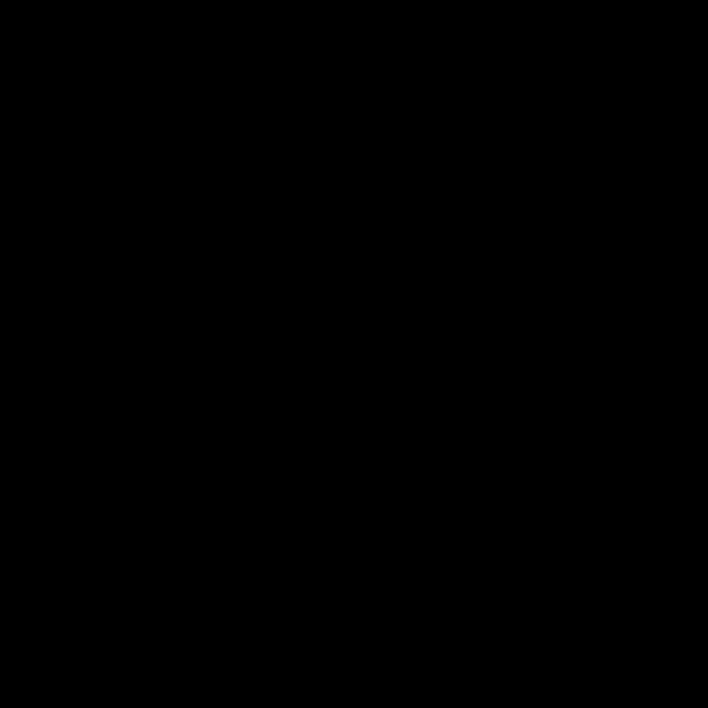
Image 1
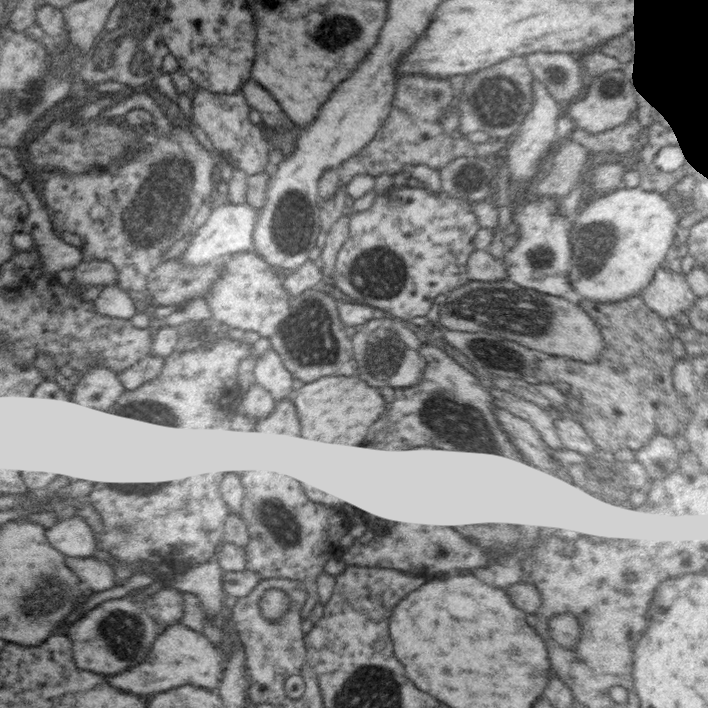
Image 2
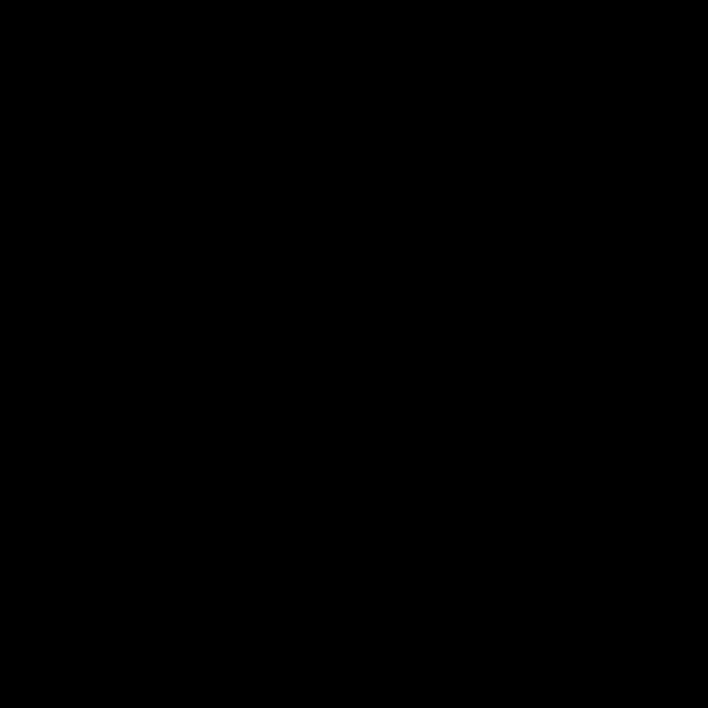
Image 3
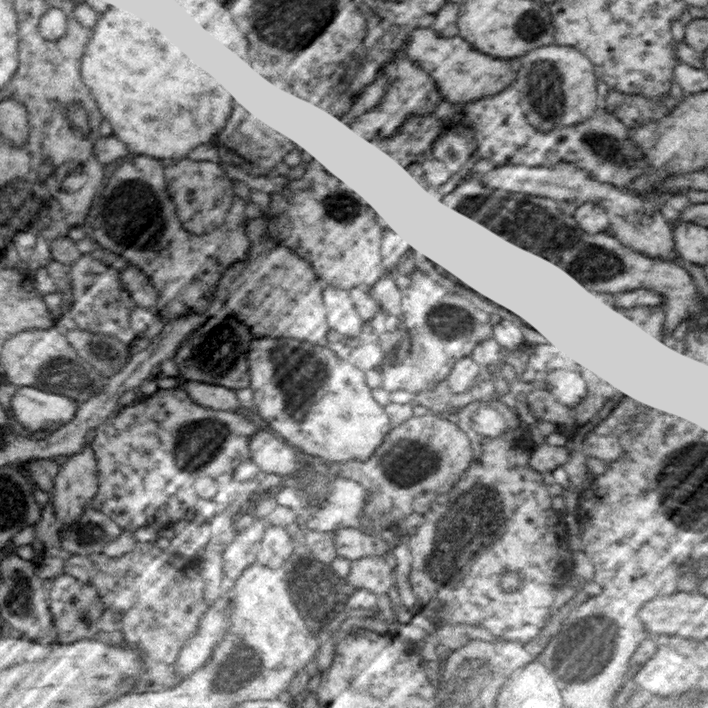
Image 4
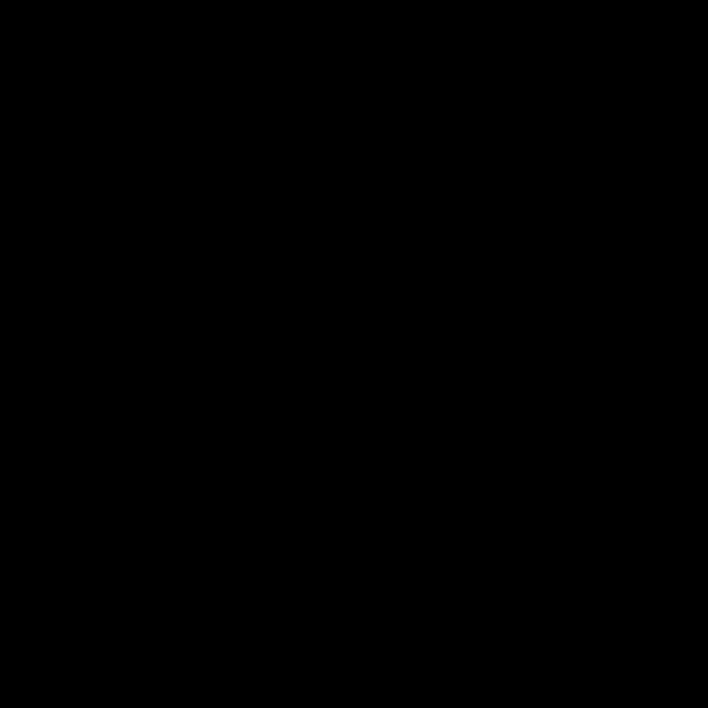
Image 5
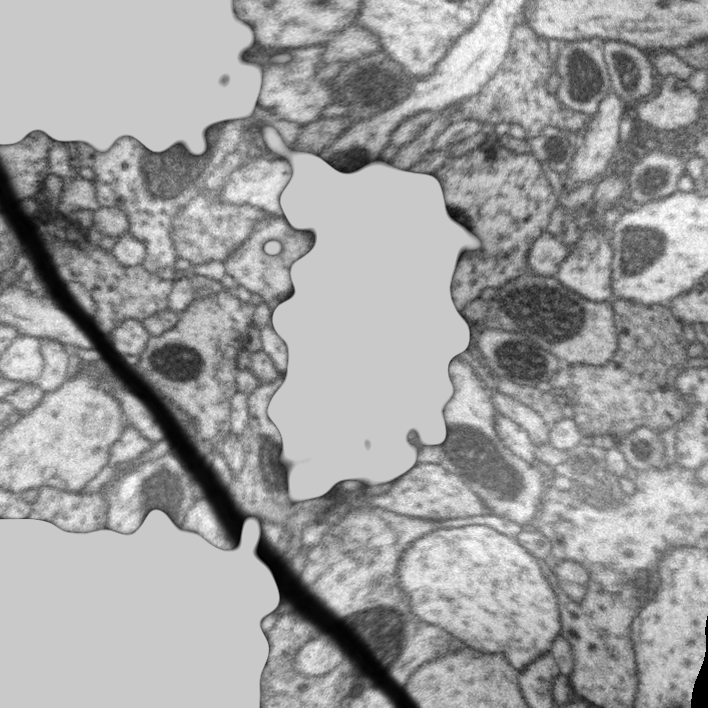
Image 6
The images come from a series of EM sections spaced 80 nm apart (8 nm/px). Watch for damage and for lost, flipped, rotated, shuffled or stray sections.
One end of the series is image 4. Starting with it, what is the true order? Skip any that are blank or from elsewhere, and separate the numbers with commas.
4, 6, 2

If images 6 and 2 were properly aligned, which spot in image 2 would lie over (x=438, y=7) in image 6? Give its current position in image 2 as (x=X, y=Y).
(x=309, y=61)

